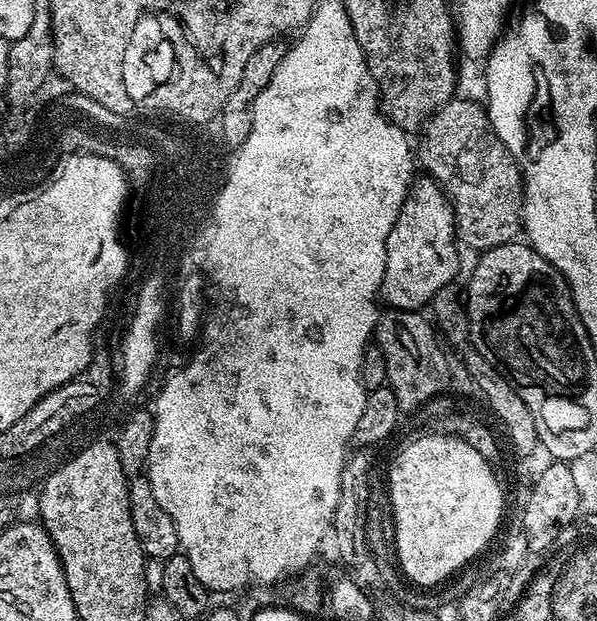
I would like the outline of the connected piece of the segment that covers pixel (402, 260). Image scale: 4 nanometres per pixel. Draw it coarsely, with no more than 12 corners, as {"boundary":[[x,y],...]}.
{"boundary":[[414,178],[385,242],[381,295],[421,311],[457,275],[456,222]]}

